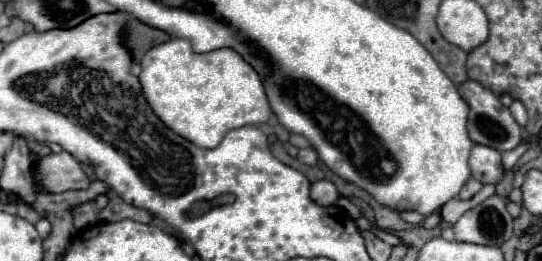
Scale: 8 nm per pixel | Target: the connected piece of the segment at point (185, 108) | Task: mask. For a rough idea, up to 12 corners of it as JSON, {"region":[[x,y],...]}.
{"region":[[176,37],[140,65],[168,129],[212,149],[272,115],[260,75],[230,47]]}

